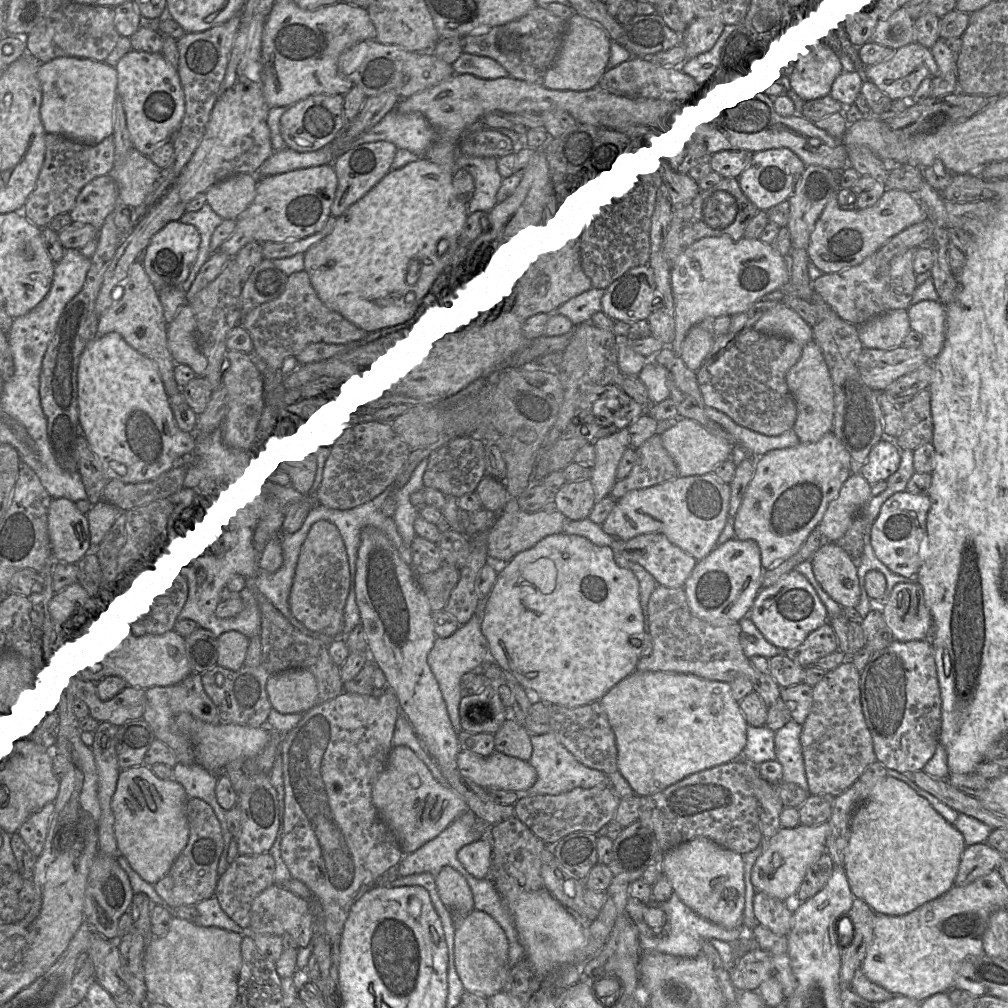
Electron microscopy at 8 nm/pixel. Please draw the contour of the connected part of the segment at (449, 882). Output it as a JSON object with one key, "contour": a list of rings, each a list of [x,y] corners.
{"contour":[[[444,866],[435,877],[438,895],[453,915],[465,917],[474,910],[474,899],[466,879],[451,866]]]}

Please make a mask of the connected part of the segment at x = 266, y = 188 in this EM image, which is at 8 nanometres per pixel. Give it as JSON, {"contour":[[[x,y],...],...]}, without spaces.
{"contour":[[[332,164],[259,177],[254,200],[236,219],[234,232],[219,250],[234,258],[240,249],[252,241],[285,242],[321,231],[331,216],[337,188],[338,179]]]}

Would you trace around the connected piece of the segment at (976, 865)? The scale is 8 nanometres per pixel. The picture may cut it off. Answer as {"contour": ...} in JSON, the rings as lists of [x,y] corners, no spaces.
{"contour":[[[987,843],[966,846],[961,857],[954,886],[968,885],[991,871],[997,870],[1003,859],[1004,855]]]}

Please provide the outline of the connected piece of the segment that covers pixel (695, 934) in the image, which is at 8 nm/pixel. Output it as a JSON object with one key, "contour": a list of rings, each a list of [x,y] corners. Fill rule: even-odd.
{"contour":[[[675,893],[667,901],[659,904],[646,904],[630,897],[626,906],[626,912],[639,930],[642,953],[655,952],[682,958],[692,958],[702,952],[704,942],[716,939],[730,943],[737,940],[740,936],[743,937],[747,933],[752,932],[752,928],[746,927],[743,923],[736,928],[728,929],[701,917],[686,906]],[[650,905],[659,905],[666,914],[666,924],[660,934],[652,930],[644,920],[644,913]]]}

